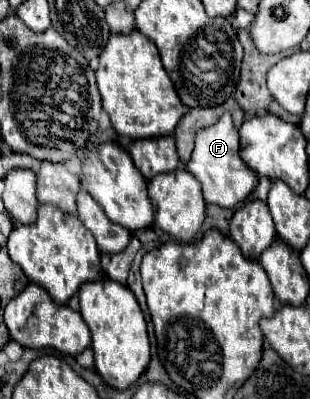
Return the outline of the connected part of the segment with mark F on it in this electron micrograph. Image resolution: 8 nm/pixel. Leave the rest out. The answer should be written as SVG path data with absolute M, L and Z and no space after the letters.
M223 114L217 124L201 130L195 138L195 150L187 162L187 170L203 184L203 198L207 204L221 208L235 208L257 186L257 172L249 170L239 156L239 132L231 124L231 116Z

